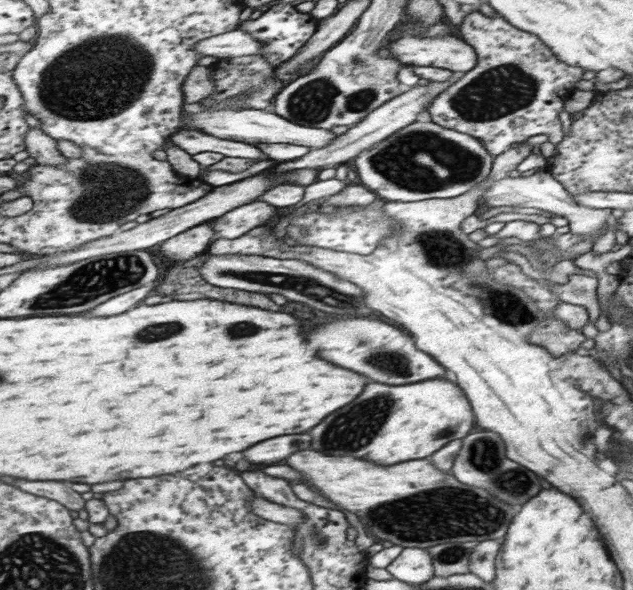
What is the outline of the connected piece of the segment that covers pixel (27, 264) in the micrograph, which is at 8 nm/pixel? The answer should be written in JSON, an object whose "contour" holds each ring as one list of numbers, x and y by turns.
{"contour":[[260,174,248,180,242,180,238,184,227,184,221,187,213,187,213,190,208,195,204,195,202,199,186,205,182,208,171,210,168,214,158,218,150,218,144,223,138,224,136,227,128,231,118,231,112,238,101,238,85,244,84,246,68,250,66,252,57,252,51,255,38,256,34,258,26,258,18,264,18,268,22,268,22,272,26,270,34,270,34,268,44,268,44,266,60,266,60,264,72,264,93,256,105,255,108,252,122,252,131,250,146,250,152,246,160,246,166,240,171,239,174,235,184,232,186,229,193,226,204,224,206,221,213,222,216,218,220,218,223,214,228,214,232,209,238,206,244,206,252,200,258,200,262,194,266,194,266,190,272,190,274,186,278,186,278,182,274,176,268,174]]}

